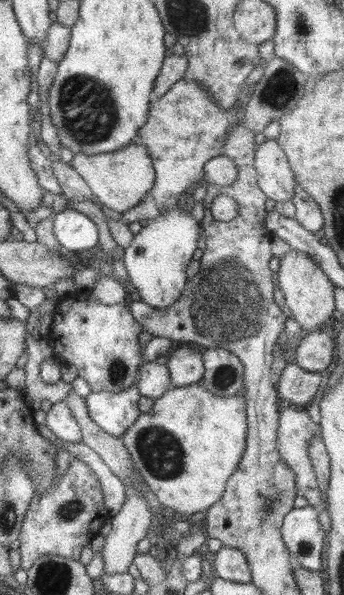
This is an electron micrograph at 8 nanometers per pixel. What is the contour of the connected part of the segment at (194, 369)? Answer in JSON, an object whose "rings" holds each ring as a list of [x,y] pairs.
{"rings":[[[179,348],[171,352],[166,365],[171,374],[172,386],[188,386],[203,378],[203,356],[192,348]]]}

